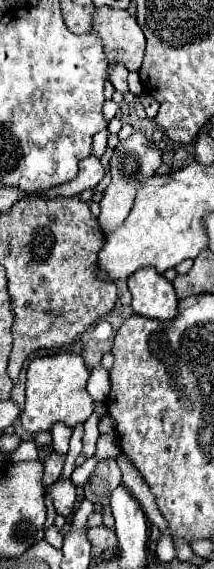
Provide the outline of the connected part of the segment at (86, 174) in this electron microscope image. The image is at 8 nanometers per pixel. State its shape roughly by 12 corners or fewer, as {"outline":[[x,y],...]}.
{"outline":[[96,156],[78,164],[78,176],[68,184],[42,192],[46,198],[76,196],[104,178]]}

